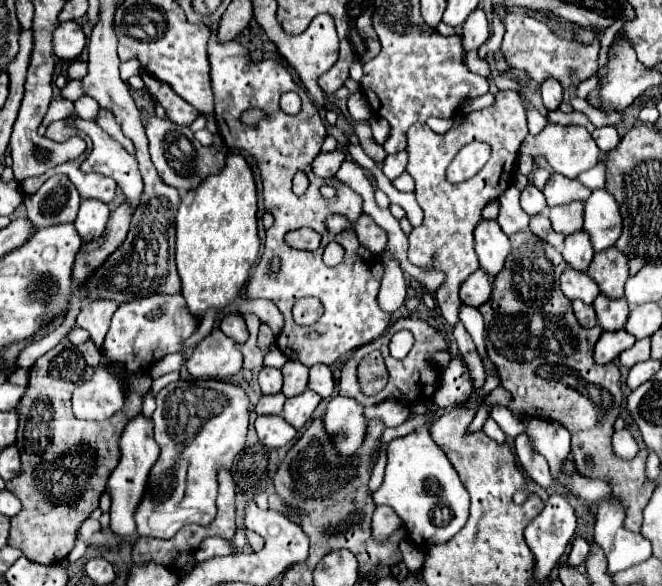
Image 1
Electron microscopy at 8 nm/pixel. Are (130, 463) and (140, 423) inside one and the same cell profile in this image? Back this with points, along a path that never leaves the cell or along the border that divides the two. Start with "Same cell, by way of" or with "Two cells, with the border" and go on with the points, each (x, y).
Same cell, by way of (129, 448)

